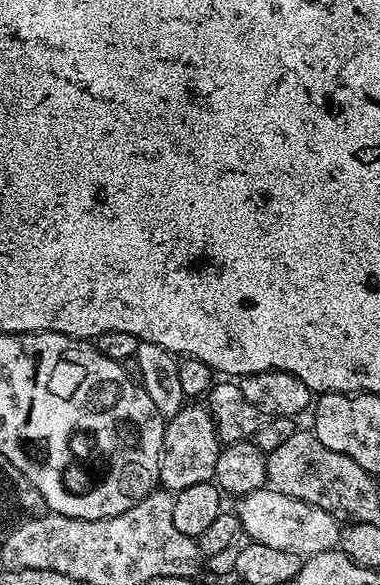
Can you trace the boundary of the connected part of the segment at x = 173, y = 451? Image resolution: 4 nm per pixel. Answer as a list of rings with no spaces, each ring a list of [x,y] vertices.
[[[190,402],[181,408],[175,416],[169,417],[162,443],[162,466],[158,469],[161,487],[177,494],[180,490],[188,490],[188,486],[209,484],[214,479],[216,462],[220,451],[218,425],[209,407],[202,408],[198,402]]]

